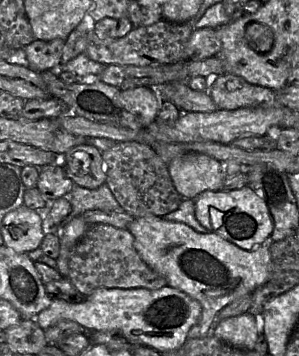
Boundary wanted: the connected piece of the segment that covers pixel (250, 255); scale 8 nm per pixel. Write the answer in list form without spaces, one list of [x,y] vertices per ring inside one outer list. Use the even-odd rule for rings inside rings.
[[[148,215],[136,217],[128,226],[134,237],[134,247],[141,259],[155,272],[163,276],[167,285],[178,289],[201,305],[201,316],[197,322],[201,337],[211,335],[217,313],[236,299],[252,294],[271,276],[270,246],[260,244],[252,250],[244,250],[216,233],[199,233],[190,226],[169,221],[162,216]]]

